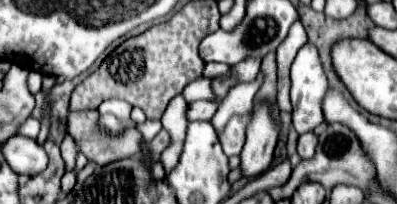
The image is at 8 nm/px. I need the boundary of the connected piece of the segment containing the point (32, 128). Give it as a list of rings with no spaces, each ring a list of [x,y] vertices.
[[[28,118],[24,124],[20,124],[20,130],[18,130],[18,134],[32,136],[32,138],[36,138],[38,132],[40,132],[40,124],[38,124],[38,120],[34,120],[34,118]]]

